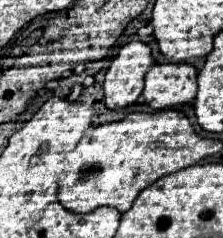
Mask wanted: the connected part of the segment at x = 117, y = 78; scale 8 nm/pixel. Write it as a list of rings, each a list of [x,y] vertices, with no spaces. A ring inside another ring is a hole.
[[[125,44],[105,74],[105,106],[109,110],[121,110],[135,104],[143,92],[143,80],[151,66],[153,56],[147,44]]]

